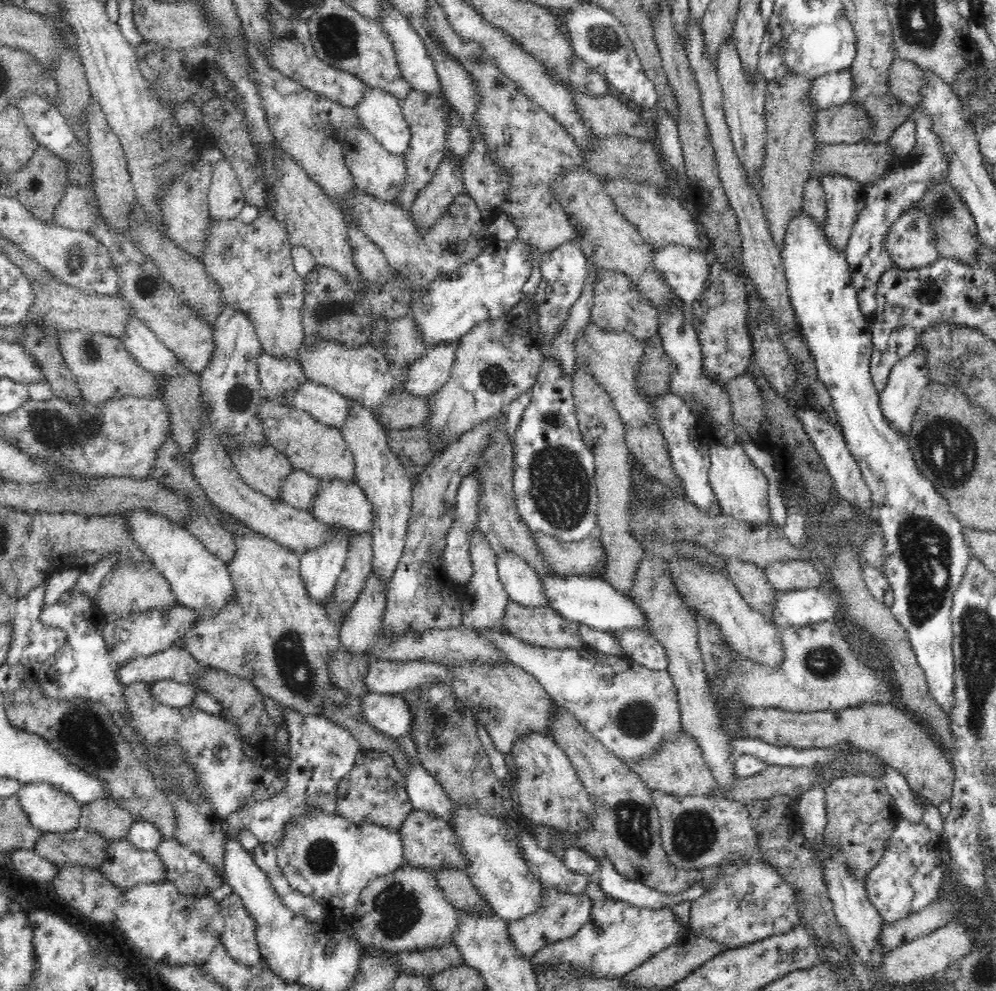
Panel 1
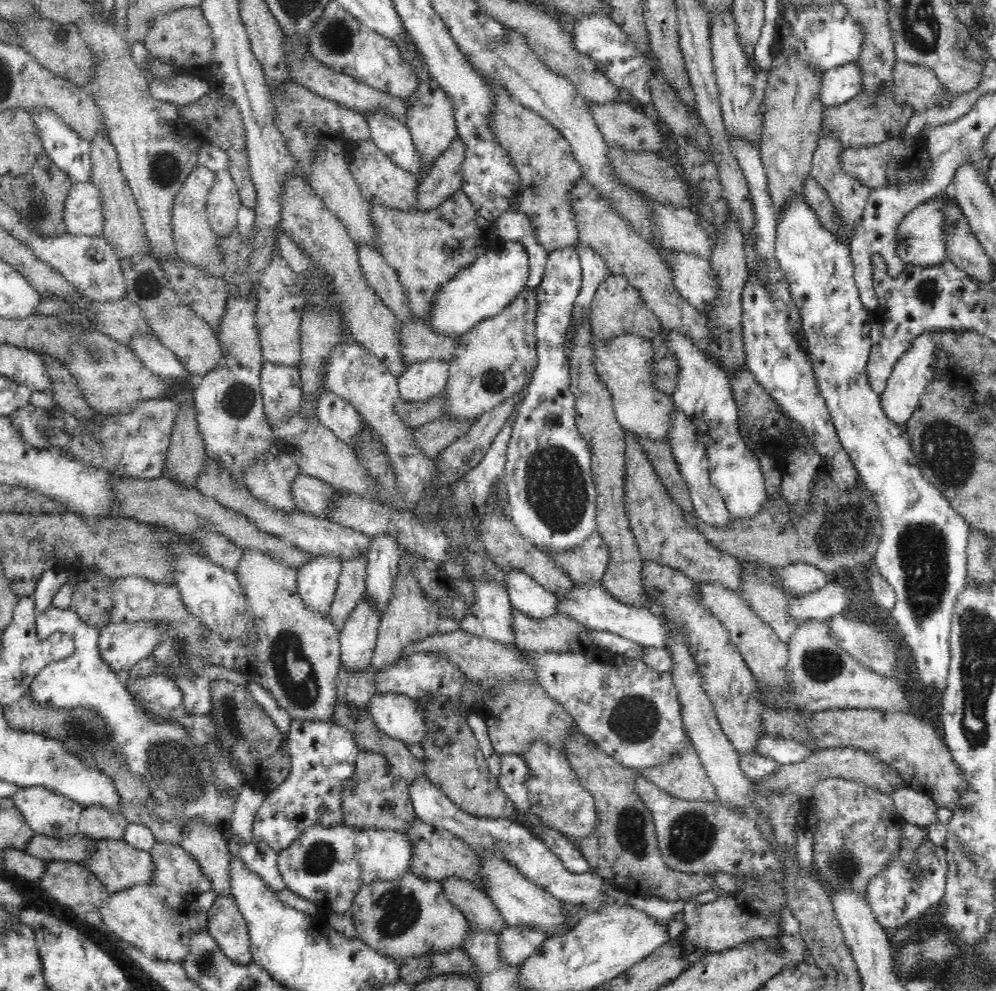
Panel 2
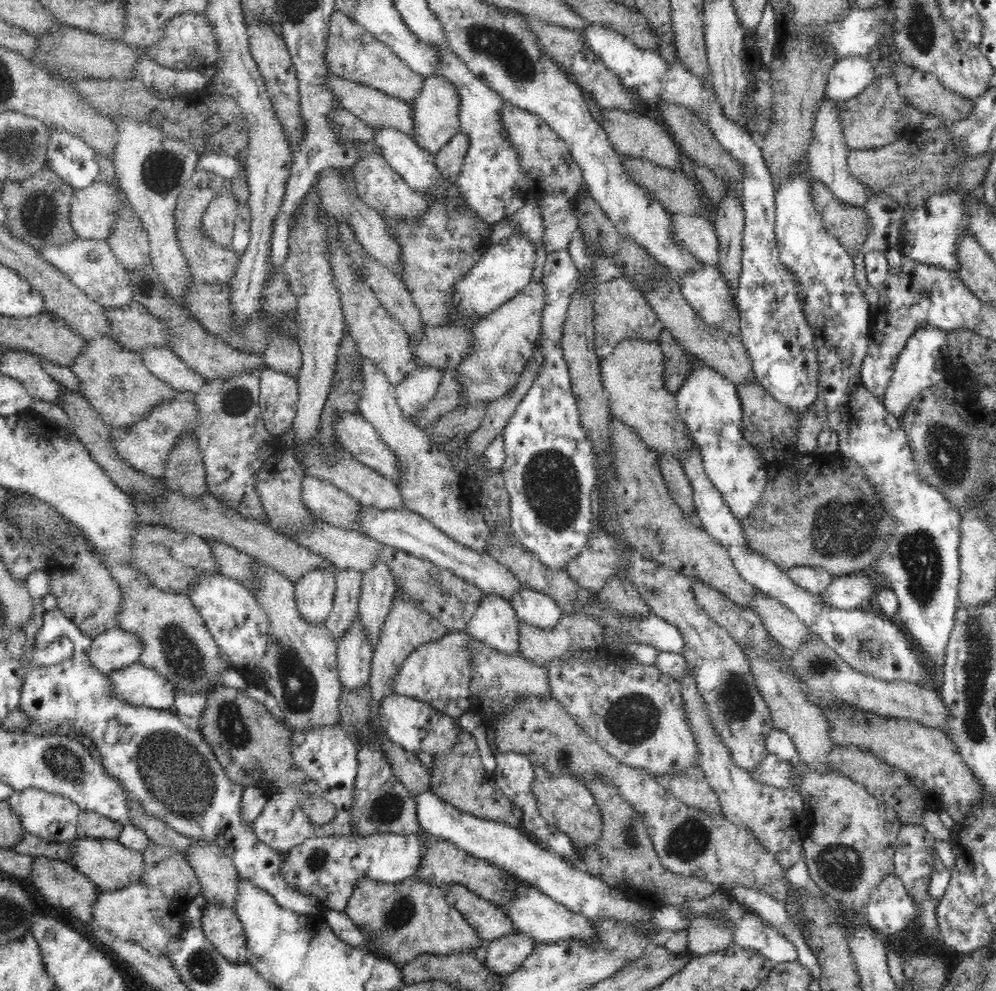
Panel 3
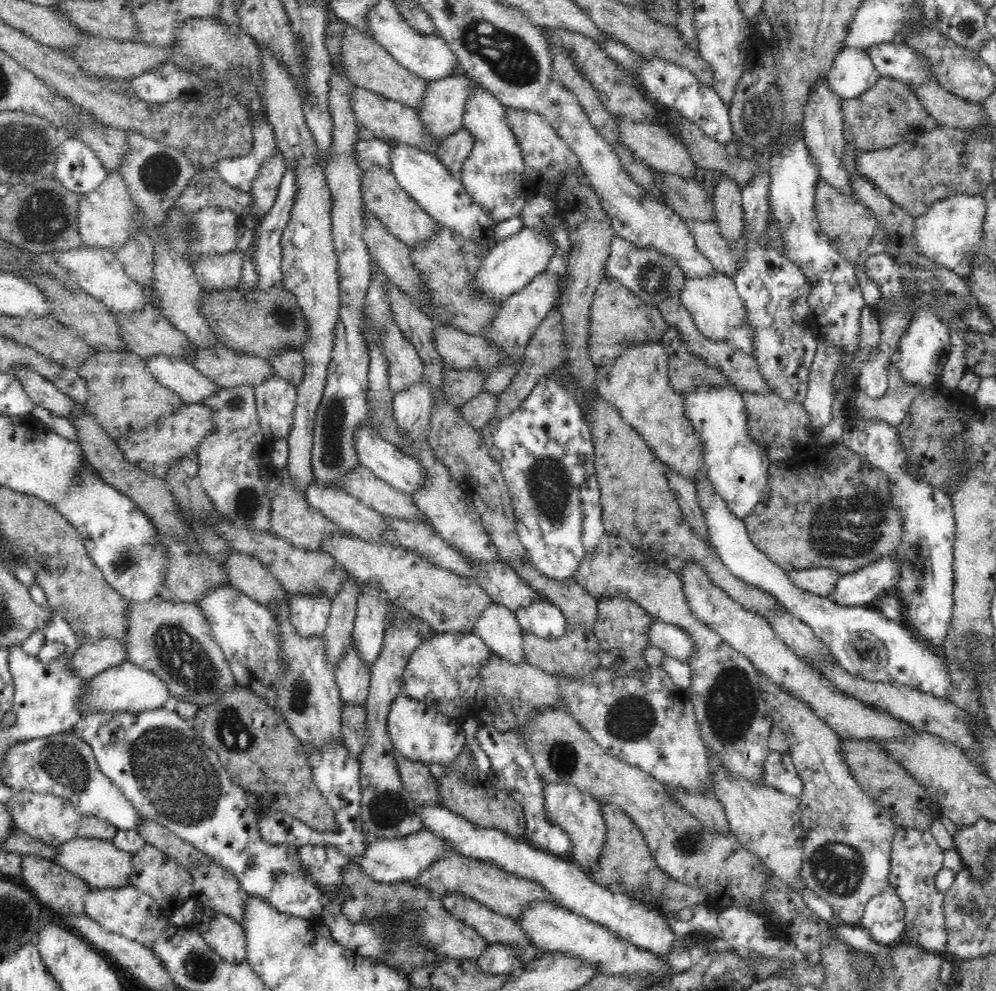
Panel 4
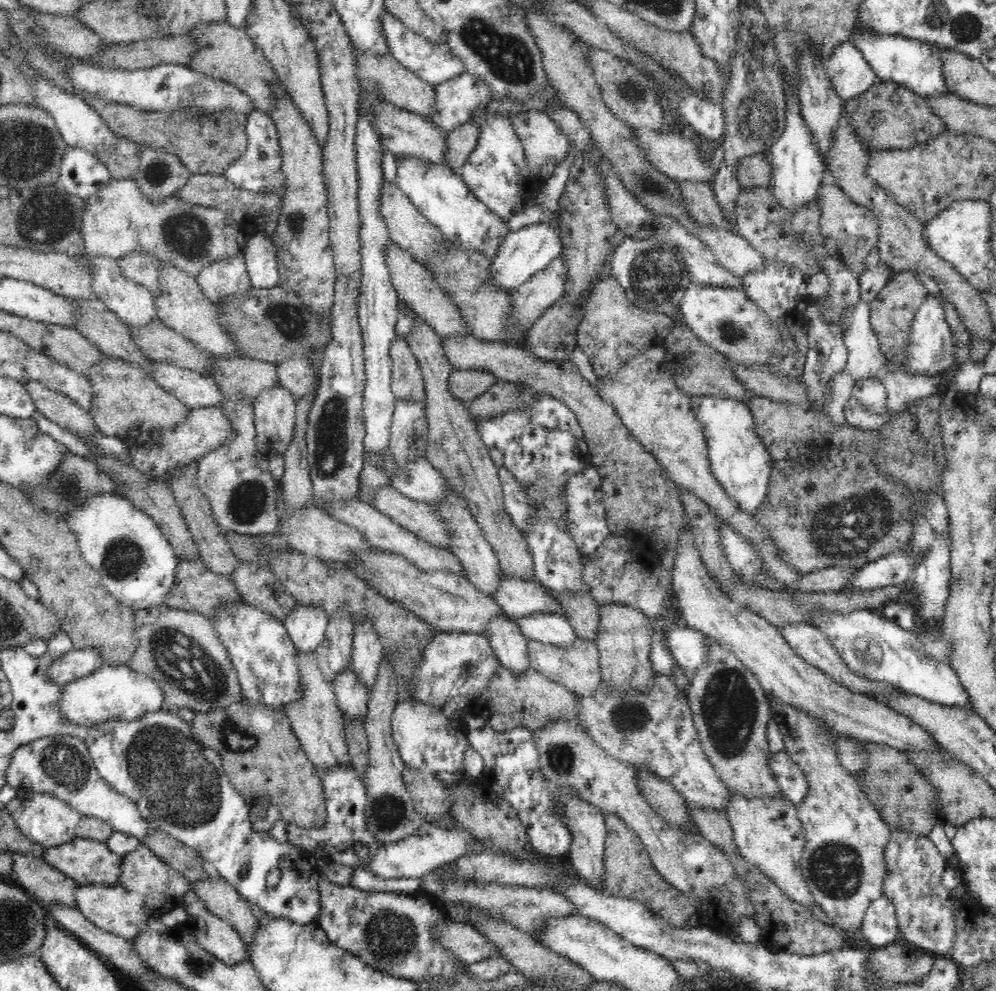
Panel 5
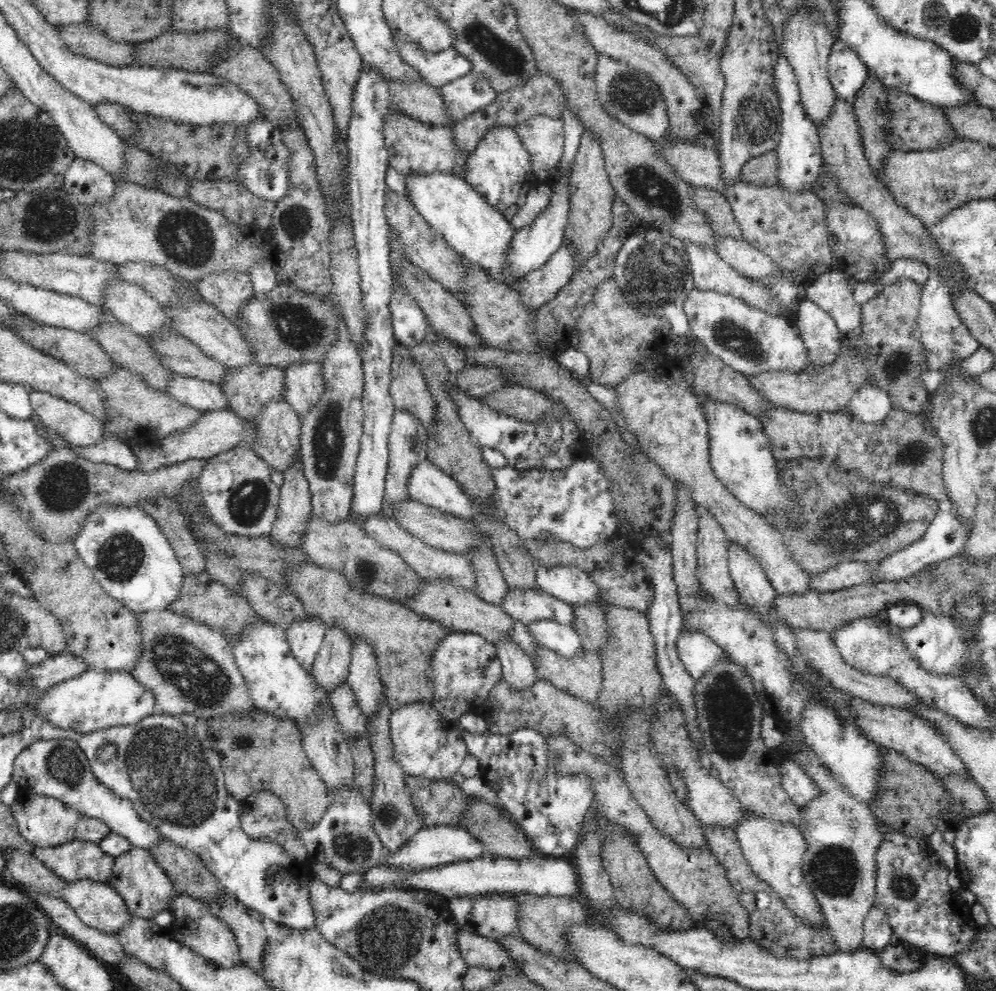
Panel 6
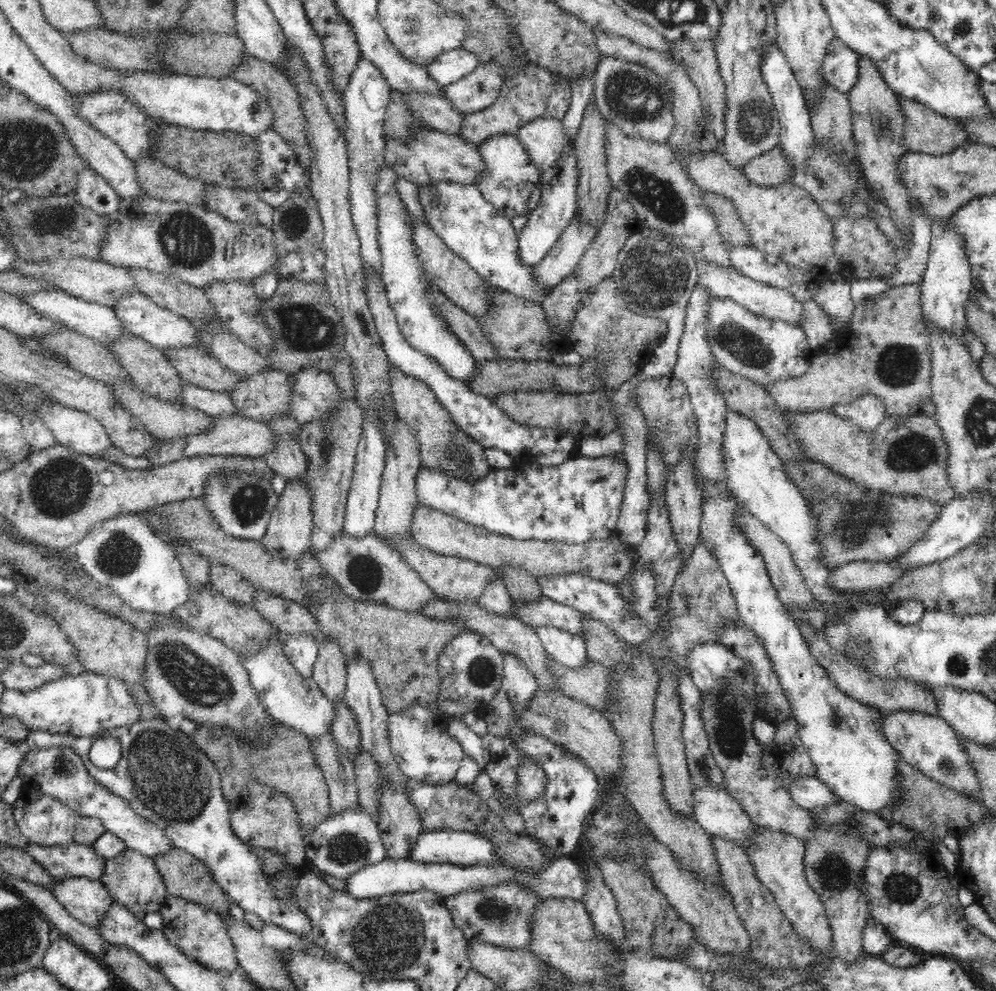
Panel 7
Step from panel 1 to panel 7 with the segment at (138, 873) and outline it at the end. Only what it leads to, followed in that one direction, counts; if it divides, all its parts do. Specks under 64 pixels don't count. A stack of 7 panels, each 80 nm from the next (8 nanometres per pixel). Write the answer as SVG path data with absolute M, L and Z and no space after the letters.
M76 842L64 845L42 846L29 843L25 851L56 878L78 877L100 880L105 860L93 845L84 846Z

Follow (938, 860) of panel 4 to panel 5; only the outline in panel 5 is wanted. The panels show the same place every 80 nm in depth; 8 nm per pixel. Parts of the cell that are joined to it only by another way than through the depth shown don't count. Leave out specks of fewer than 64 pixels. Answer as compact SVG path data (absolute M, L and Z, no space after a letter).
M892 831L883 861L887 870L883 878L883 896L896 909L900 941L936 956L948 957L954 946L956 919L951 891L942 885L942 874L948 867L947 858L939 853L930 836Z

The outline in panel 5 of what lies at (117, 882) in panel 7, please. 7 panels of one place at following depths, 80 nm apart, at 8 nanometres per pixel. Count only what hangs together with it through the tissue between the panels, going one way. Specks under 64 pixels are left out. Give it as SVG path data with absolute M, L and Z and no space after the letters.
M145 844L123 855L118 884L142 898L155 918L182 906L184 895L191 890L189 880L162 862Z

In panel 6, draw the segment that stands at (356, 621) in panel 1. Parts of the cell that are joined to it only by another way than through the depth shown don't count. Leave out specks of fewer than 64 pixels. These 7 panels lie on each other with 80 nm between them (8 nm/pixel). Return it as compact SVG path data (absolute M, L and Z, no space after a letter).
M344 682L342 686L336 686L329 693L329 700L334 709L339 729L347 741L366 735L367 718L347 682Z

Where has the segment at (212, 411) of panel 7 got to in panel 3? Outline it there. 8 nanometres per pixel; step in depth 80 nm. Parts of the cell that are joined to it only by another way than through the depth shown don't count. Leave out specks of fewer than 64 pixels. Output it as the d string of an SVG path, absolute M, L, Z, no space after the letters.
M168 347L147 349L140 354L147 369L180 394L194 398L204 386L206 379L198 371L188 367Z

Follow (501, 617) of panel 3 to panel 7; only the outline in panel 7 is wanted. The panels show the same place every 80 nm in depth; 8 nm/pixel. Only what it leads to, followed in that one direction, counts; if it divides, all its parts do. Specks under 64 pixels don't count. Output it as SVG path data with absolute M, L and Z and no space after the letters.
M504 654L501 689L510 699L513 710L526 708L536 694L536 677L515 654Z

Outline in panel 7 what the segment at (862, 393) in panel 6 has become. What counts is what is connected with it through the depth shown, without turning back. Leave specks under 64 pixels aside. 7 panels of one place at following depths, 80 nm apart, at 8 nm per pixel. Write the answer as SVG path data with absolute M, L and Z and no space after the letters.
M873 394L860 396L858 400L846 404L836 404L824 412L830 412L848 422L852 422L854 427L864 431L875 430L888 418L888 412L886 412L883 402Z

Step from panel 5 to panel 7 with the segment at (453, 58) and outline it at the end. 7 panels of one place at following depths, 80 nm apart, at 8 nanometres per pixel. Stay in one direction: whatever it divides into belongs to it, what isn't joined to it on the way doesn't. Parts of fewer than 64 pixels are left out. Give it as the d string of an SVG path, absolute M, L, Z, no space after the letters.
M460 47L450 52L444 52L436 56L434 62L430 62L426 69L430 77L442 88L459 82L464 76L474 72L480 65L478 55L472 51Z

